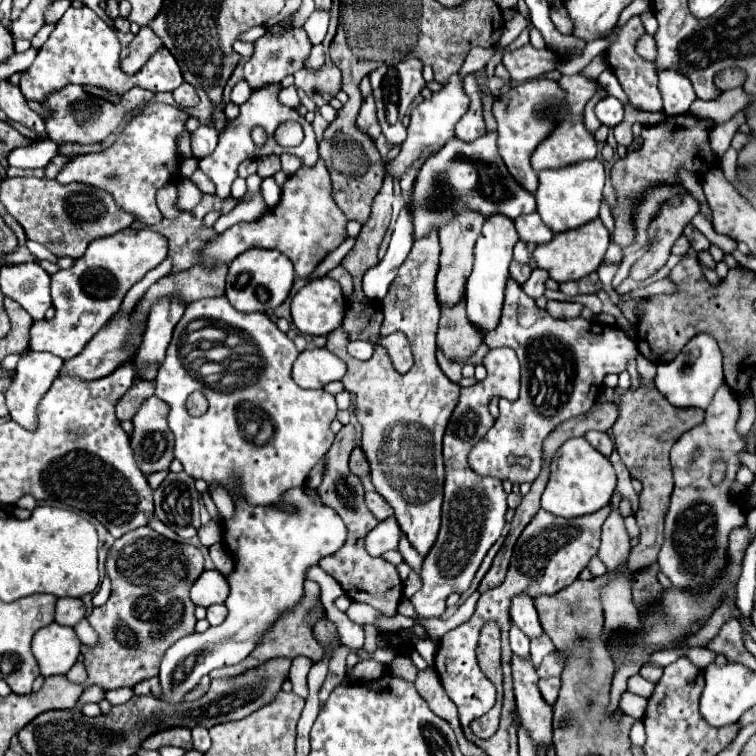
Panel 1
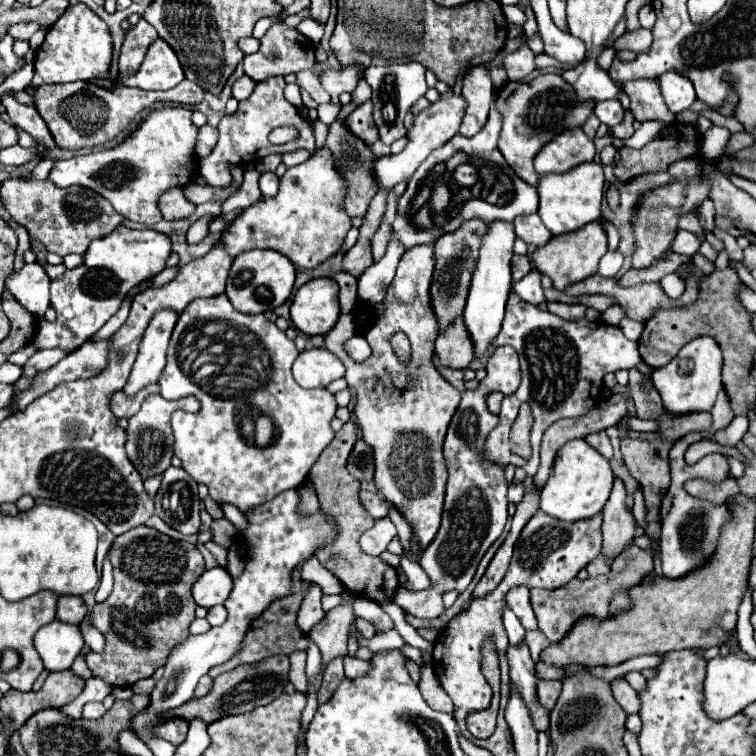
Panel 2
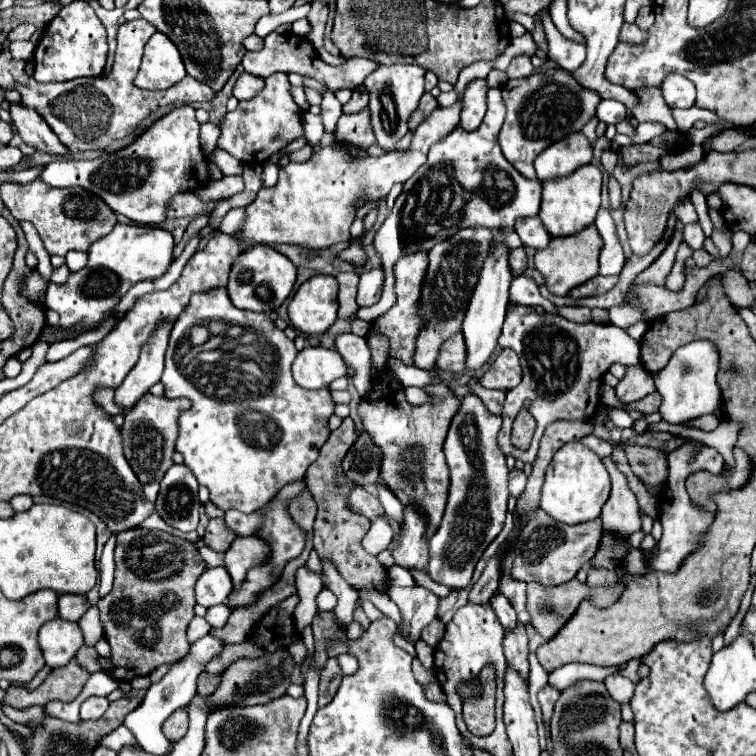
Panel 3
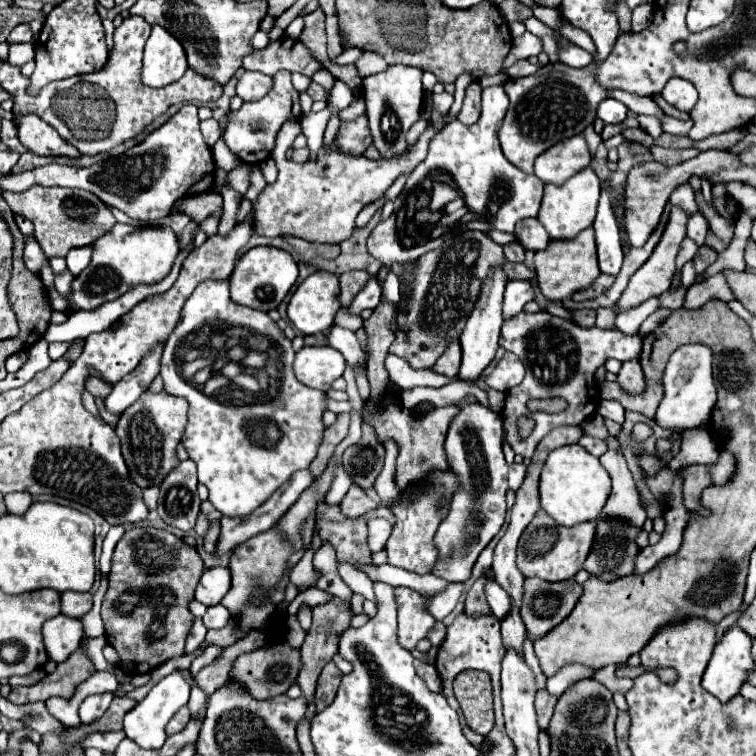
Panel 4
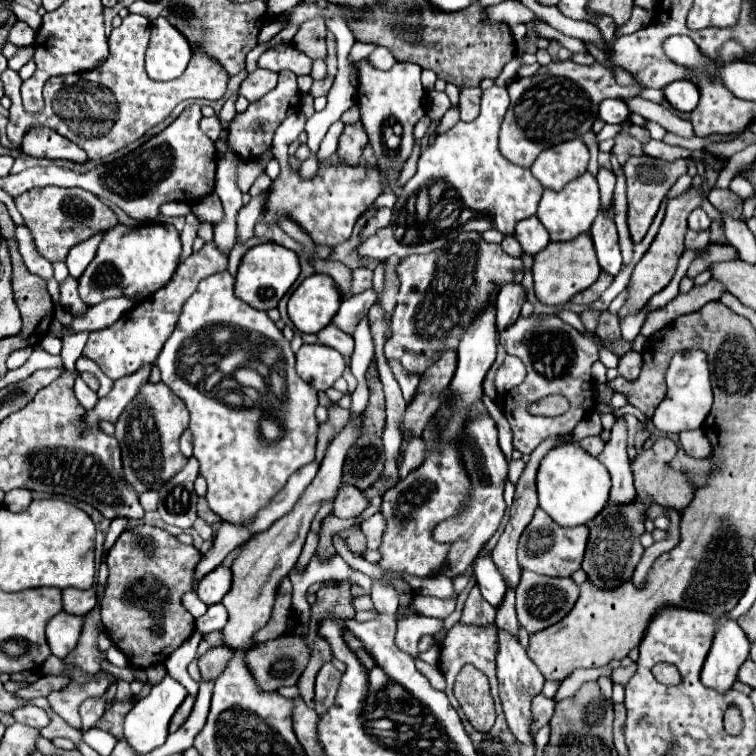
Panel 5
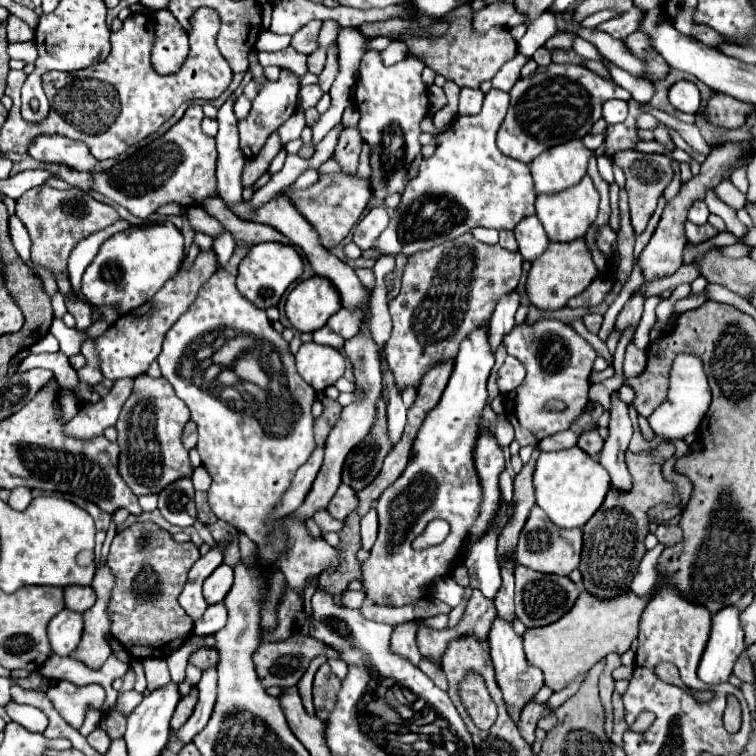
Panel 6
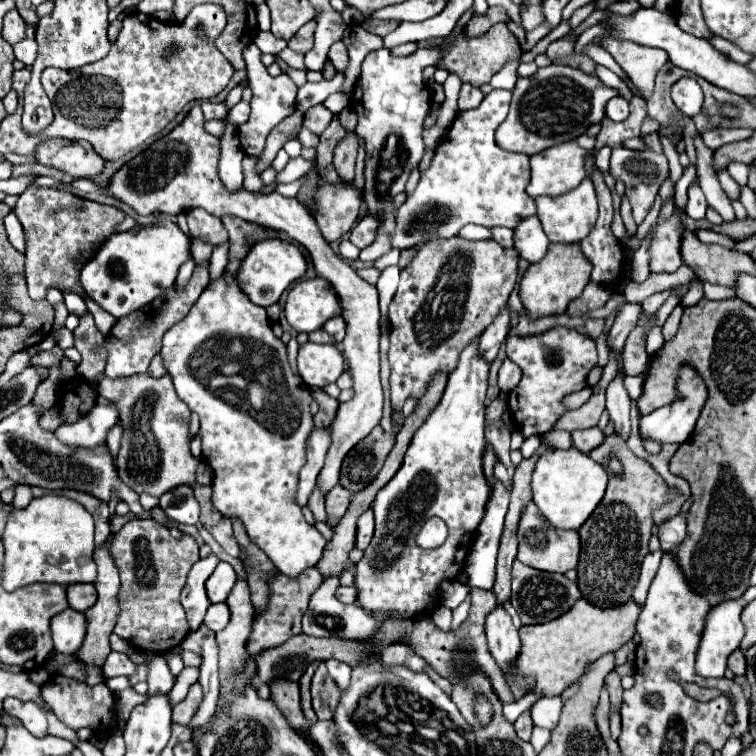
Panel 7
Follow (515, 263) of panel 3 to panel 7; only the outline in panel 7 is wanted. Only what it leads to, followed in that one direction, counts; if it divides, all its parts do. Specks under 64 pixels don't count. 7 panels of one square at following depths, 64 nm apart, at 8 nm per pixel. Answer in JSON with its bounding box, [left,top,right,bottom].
[492,228,514,248]

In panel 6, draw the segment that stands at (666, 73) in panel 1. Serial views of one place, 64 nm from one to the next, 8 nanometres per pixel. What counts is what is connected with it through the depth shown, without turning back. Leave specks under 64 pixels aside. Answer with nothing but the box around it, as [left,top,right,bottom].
[668,80,700,114]

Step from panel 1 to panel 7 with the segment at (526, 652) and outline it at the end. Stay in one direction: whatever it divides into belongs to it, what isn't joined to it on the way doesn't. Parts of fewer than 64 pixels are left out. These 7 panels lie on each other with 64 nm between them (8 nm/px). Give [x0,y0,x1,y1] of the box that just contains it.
[464,480,510,590]

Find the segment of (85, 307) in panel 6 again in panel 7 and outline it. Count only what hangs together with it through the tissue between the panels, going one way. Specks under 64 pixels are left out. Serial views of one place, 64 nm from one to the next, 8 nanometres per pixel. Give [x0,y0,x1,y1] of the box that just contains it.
[74,312,106,382]

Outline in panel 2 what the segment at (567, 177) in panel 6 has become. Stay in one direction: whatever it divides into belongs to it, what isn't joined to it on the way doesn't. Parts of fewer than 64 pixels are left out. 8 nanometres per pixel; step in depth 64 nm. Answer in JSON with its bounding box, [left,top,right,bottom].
[534,128,594,176]

